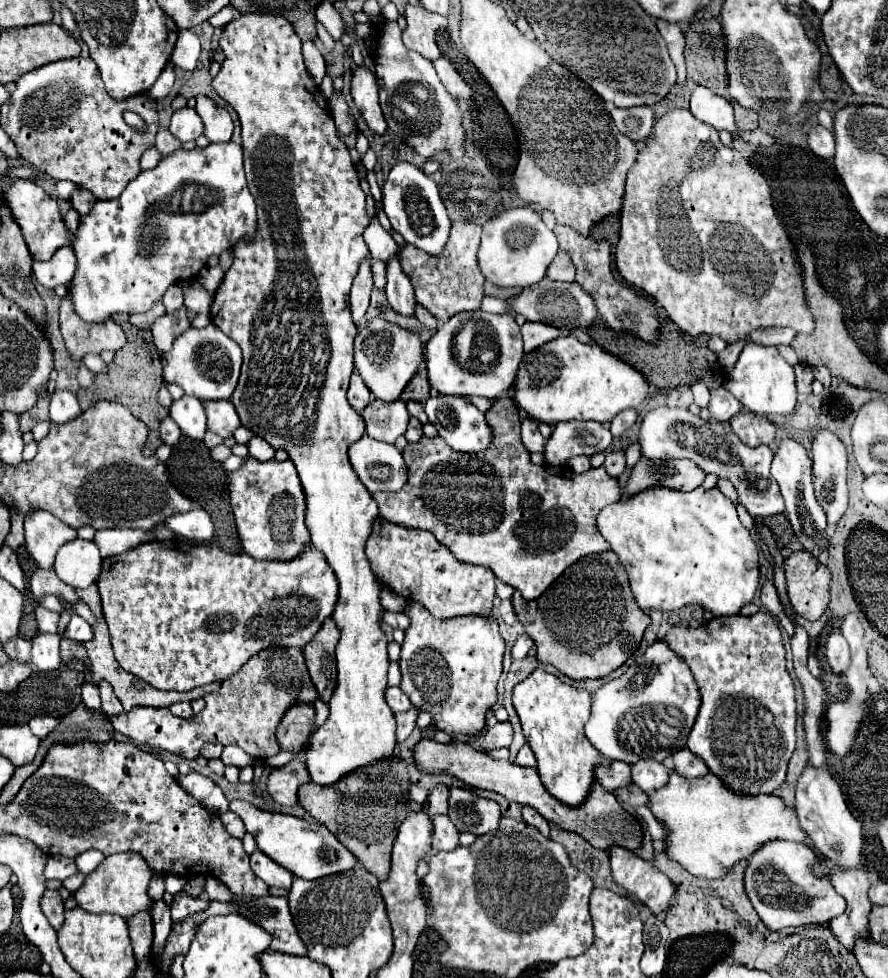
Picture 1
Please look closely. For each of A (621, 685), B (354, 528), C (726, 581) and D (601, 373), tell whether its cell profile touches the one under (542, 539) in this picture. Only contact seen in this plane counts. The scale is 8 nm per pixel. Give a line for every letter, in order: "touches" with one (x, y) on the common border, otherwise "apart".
A: apart
B: touches (376, 504)
C: touches (598, 527)
D: touches (515, 403)

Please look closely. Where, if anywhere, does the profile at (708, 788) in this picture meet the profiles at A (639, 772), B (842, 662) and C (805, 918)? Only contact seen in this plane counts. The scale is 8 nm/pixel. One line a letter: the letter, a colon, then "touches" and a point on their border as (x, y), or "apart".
A: touches (663, 784)
B: apart
C: touches (780, 839)

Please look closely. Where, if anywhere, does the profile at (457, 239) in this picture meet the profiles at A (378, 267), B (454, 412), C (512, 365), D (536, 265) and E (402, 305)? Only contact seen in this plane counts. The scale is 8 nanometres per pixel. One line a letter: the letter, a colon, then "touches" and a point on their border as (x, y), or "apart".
A: apart
B: apart
C: touches (460, 312)
D: touches (477, 255)
E: touches (407, 277)

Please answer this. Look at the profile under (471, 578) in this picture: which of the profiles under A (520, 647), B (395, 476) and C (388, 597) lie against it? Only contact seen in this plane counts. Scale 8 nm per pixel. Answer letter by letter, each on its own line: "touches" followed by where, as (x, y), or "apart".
A: apart
B: apart
C: touches (395, 592)

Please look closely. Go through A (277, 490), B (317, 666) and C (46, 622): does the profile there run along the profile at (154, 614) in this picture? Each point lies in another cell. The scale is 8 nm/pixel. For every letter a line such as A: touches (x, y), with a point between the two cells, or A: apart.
A: touches (276, 560)
B: touches (316, 633)
C: apart

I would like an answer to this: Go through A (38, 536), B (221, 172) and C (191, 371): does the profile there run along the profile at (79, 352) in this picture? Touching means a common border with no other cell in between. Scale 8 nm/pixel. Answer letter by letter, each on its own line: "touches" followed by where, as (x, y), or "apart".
A: apart
B: touches (80, 317)
C: apart

